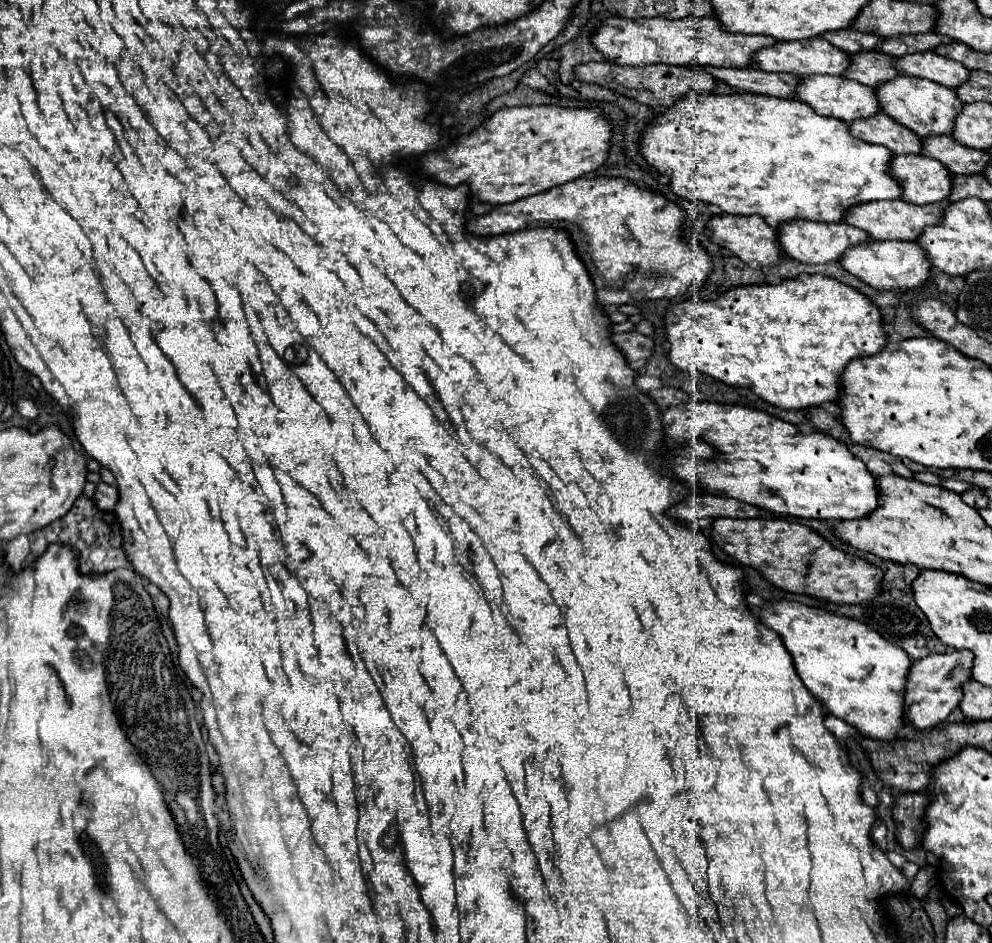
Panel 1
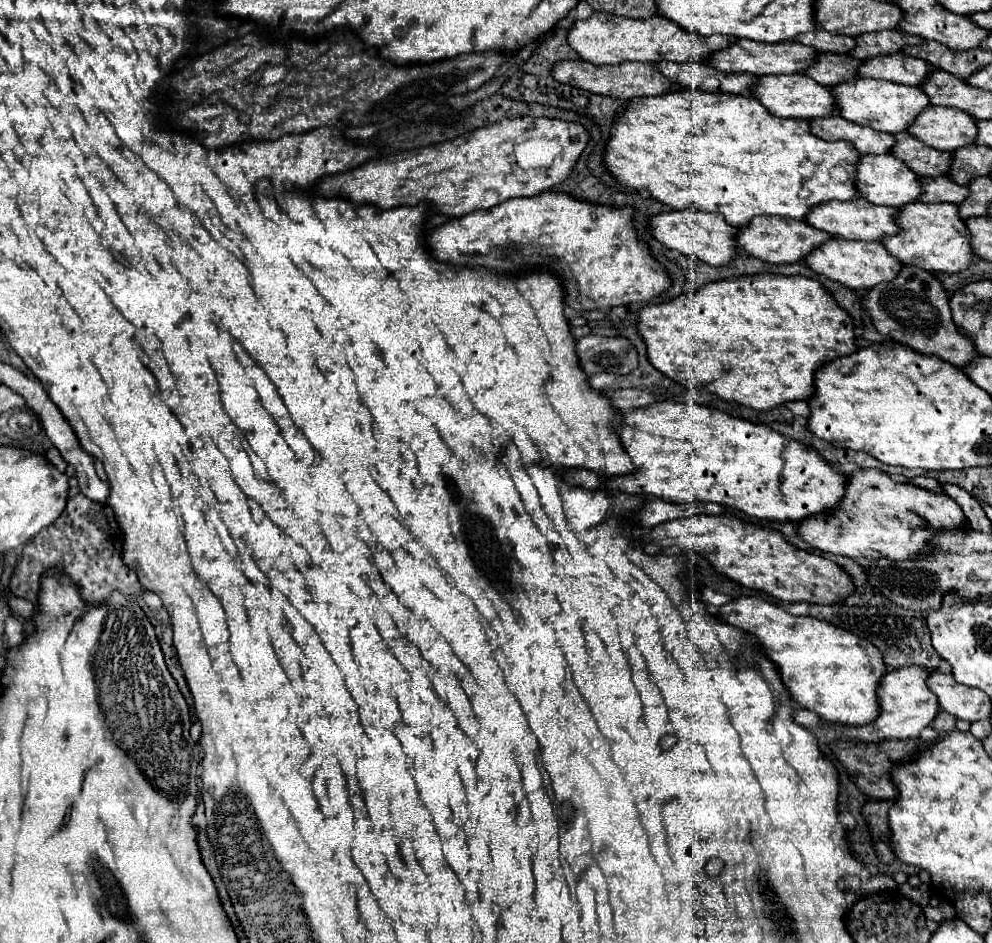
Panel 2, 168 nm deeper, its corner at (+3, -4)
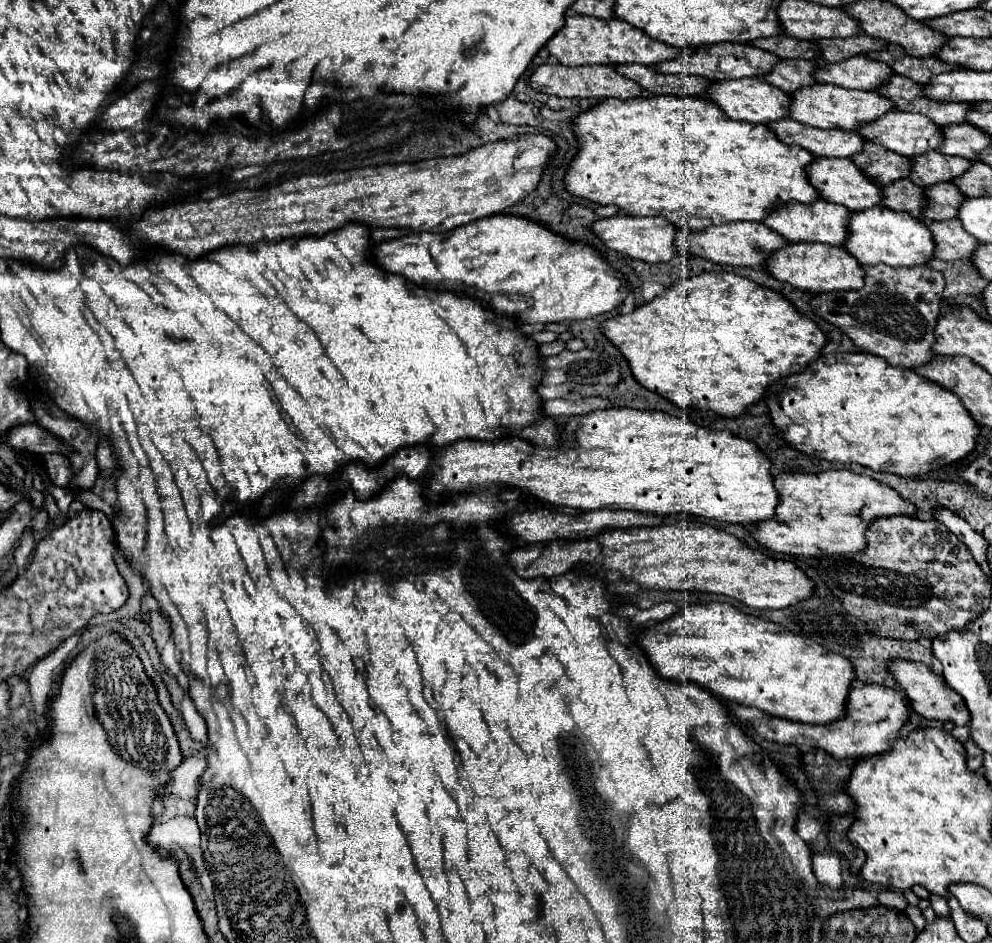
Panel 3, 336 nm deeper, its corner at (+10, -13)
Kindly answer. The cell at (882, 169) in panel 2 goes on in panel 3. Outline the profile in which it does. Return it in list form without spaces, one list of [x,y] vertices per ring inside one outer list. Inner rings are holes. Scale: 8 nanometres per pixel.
[[[816,157],[806,167],[806,175],[808,175],[808,181],[812,181],[810,185],[820,193],[820,197],[824,201],[844,205],[850,211],[860,211],[860,209],[880,205],[880,187],[872,185],[872,181],[862,177],[862,173],[856,171],[856,167],[852,165],[850,159],[832,159],[832,157],[830,159],[826,159],[826,157],[818,159]]]

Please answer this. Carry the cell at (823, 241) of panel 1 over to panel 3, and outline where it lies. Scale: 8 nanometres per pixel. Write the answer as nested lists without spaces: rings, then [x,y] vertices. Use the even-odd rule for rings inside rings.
[[[736,221],[736,223],[724,223],[724,225],[708,225],[702,231],[692,229],[680,229],[676,237],[676,247],[684,255],[694,255],[708,259],[712,263],[720,265],[744,265],[744,267],[756,267],[762,265],[768,259],[768,253],[784,247],[784,239],[768,229],[764,223],[756,221]]]

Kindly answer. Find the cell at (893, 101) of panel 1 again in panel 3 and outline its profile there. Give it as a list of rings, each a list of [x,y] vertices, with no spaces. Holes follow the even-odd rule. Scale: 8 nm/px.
[[[814,83],[810,87],[804,87],[800,91],[794,91],[790,95],[790,109],[788,115],[790,119],[818,127],[818,129],[844,129],[844,131],[854,131],[866,121],[874,121],[886,111],[892,111],[894,105],[890,105],[888,99],[880,97],[876,91],[850,91],[844,87],[834,87],[826,83]]]

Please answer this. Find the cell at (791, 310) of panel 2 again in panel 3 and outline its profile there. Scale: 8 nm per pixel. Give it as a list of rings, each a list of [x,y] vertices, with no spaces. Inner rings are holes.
[[[702,273],[678,279],[664,293],[636,307],[632,313],[602,321],[600,331],[624,355],[634,379],[642,387],[660,393],[680,407],[714,411],[722,417],[746,413],[746,407],[760,401],[770,383],[804,369],[826,345],[826,335],[818,325],[800,315],[780,293],[734,273]]]

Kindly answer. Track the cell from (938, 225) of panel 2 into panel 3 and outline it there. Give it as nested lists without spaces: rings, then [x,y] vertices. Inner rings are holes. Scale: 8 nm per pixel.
[[[880,205],[852,211],[850,215],[844,249],[852,253],[852,257],[856,257],[862,265],[924,265],[928,259],[932,259],[932,235],[920,219],[912,219],[906,213],[896,213]]]

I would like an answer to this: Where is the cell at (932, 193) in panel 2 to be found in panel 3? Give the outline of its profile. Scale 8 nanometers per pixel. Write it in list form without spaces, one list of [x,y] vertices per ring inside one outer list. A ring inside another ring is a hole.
[[[900,179],[894,183],[882,185],[880,193],[882,193],[882,205],[884,207],[908,213],[914,219],[920,217],[922,205],[924,205],[924,191],[916,185],[912,185],[912,181]]]

